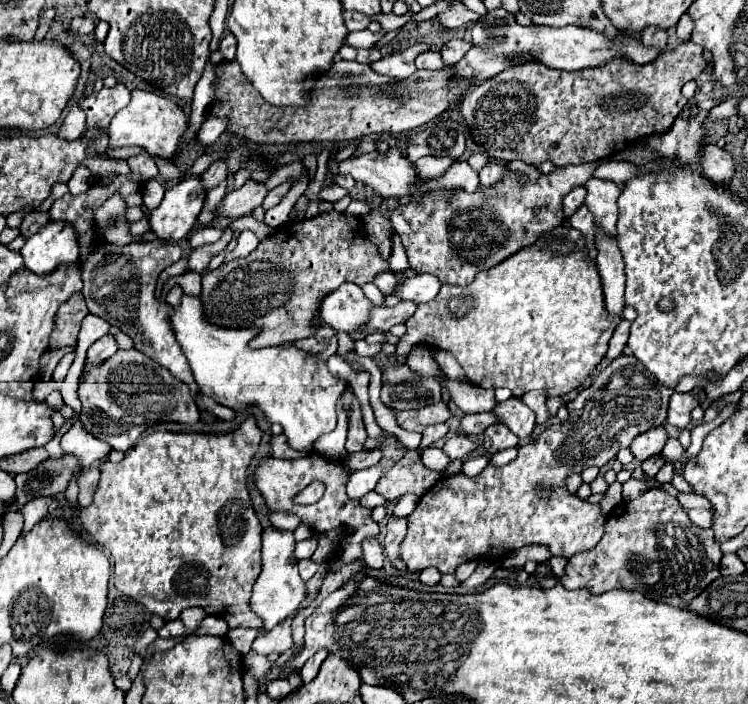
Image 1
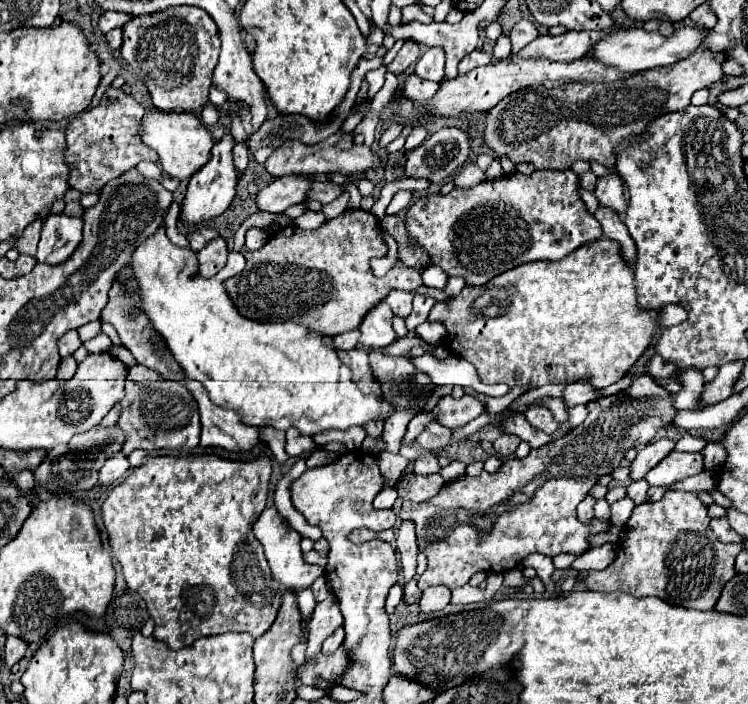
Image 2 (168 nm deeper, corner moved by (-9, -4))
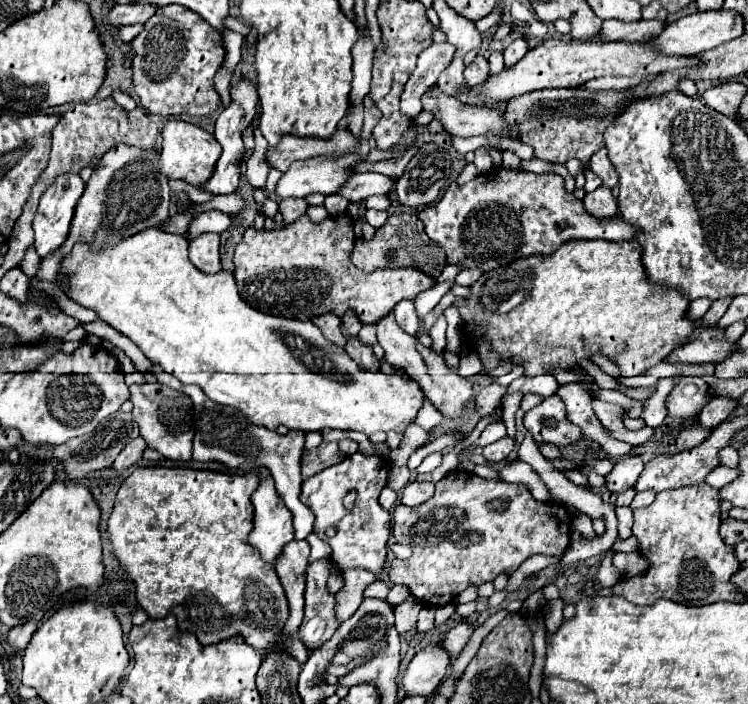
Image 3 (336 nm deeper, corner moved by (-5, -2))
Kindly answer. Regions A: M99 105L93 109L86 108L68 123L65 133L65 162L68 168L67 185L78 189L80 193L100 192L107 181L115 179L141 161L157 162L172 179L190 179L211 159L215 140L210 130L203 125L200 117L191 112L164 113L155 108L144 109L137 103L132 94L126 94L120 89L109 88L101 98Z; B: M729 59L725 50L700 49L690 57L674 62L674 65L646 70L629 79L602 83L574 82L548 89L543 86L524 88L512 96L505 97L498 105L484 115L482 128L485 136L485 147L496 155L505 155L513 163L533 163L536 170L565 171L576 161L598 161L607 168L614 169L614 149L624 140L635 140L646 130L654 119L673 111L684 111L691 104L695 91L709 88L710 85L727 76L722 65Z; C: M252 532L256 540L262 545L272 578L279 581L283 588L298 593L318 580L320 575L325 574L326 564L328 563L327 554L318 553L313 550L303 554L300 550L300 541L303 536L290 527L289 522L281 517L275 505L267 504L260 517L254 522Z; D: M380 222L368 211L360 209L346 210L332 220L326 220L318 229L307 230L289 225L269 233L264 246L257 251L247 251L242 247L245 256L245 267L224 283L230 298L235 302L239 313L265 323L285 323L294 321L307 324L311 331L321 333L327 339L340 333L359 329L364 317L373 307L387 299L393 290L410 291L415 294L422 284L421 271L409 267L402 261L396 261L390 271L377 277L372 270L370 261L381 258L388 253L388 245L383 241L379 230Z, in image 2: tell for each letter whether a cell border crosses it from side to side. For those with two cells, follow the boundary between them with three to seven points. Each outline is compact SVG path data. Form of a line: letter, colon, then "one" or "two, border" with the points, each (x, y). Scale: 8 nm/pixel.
A: two, border (147, 110), (144, 113), (140, 127), (140, 137), (157, 153), (158, 162)
B: one
C: two, border (303, 554), (302, 557), (308, 563), (316, 564), (324, 570)
D: one

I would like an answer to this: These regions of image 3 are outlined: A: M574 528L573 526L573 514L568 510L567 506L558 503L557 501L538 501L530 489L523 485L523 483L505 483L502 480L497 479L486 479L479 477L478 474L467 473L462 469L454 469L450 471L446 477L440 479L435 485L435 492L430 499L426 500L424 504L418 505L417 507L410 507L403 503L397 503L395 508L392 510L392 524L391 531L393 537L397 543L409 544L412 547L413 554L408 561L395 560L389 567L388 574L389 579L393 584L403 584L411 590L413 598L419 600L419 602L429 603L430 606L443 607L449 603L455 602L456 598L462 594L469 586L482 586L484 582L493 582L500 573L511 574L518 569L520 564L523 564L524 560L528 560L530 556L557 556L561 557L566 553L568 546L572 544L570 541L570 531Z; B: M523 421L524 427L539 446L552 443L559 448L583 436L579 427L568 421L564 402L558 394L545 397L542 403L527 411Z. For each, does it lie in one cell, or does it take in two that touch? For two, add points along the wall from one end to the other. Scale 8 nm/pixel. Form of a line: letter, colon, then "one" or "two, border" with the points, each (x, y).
A: one
B: one

